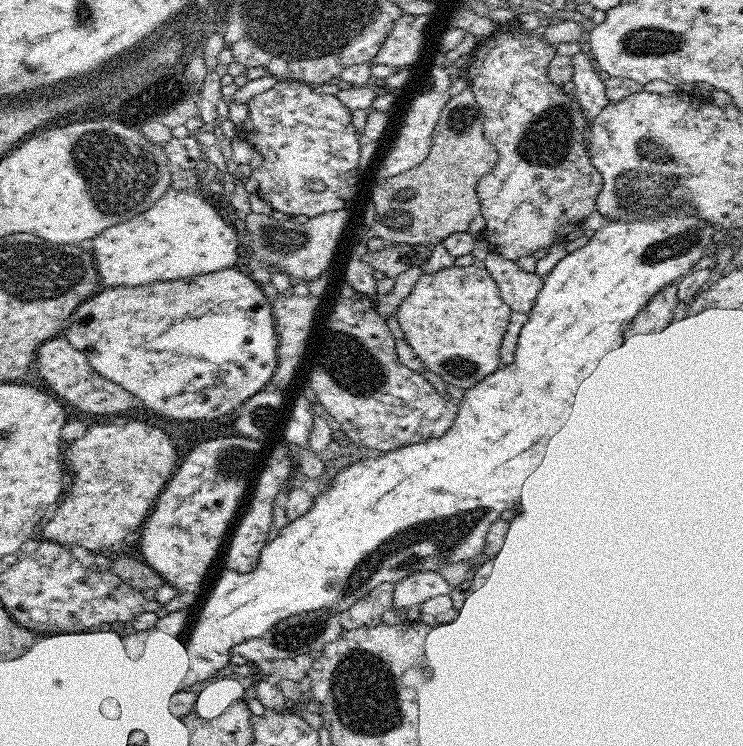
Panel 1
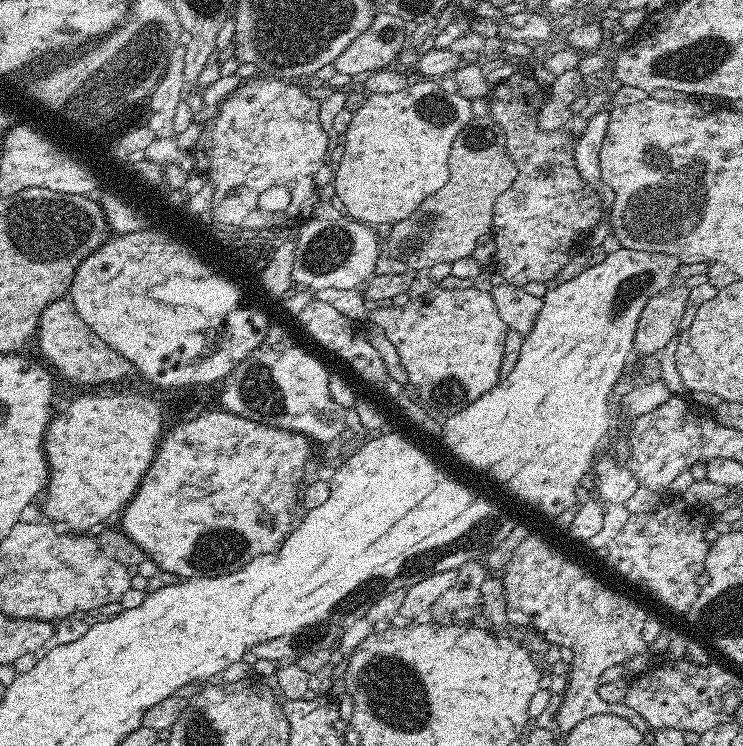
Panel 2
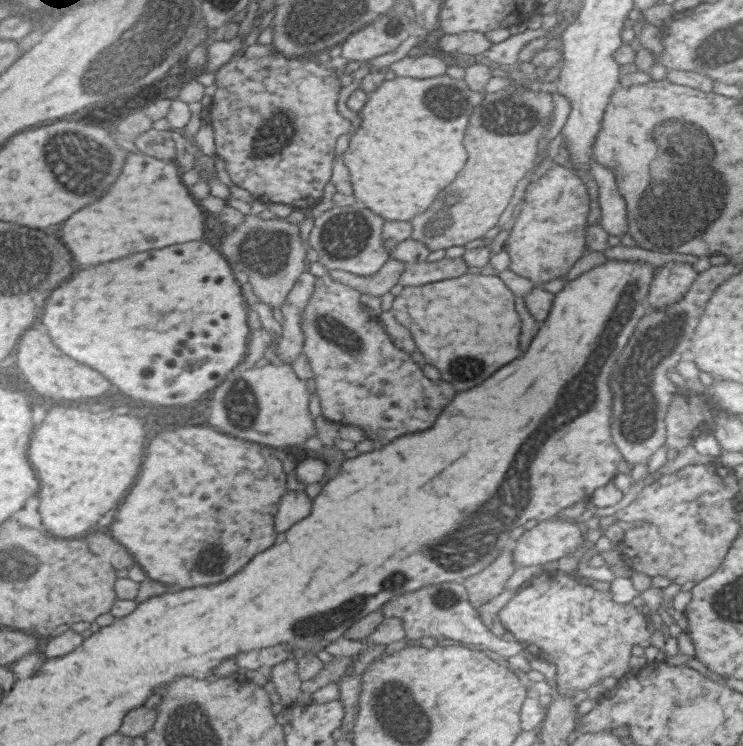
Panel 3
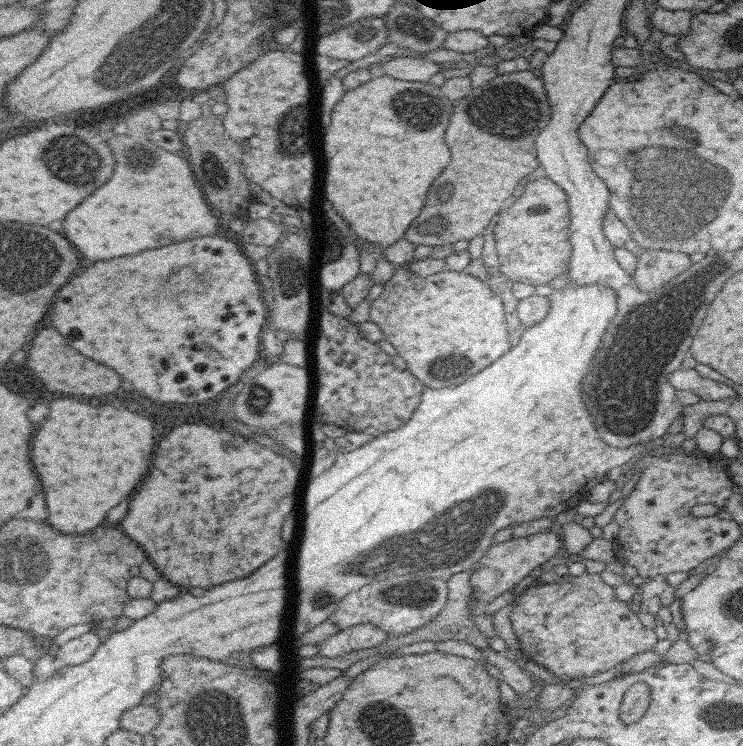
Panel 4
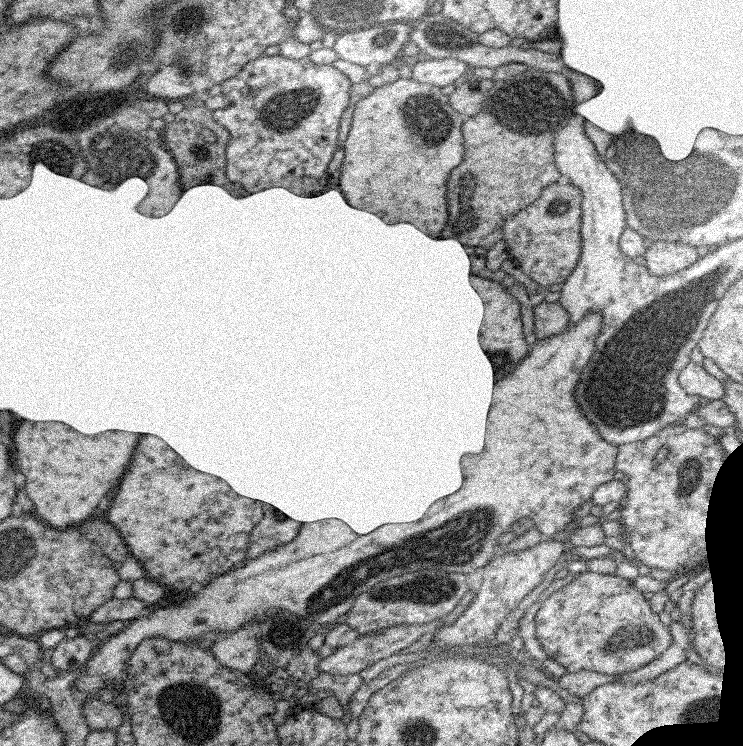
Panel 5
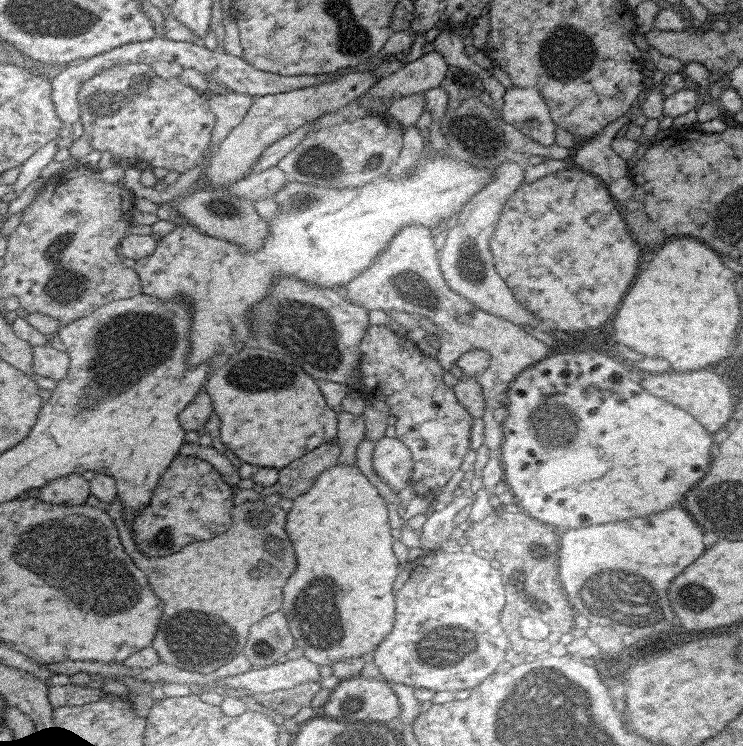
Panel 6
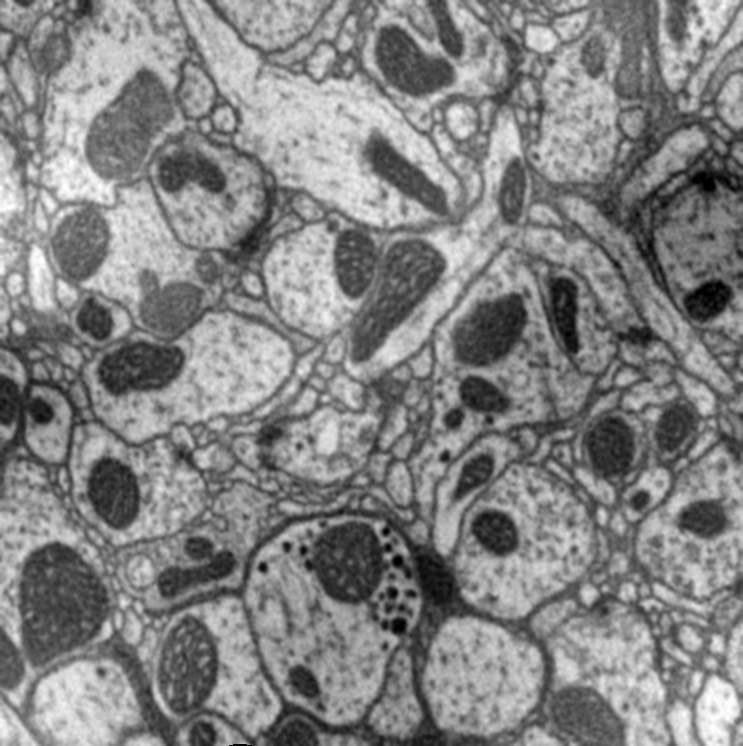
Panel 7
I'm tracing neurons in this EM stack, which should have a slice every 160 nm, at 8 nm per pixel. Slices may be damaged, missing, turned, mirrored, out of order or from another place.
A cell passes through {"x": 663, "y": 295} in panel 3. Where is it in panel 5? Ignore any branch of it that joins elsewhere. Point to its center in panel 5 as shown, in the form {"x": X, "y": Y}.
{"x": 662, "y": 259}

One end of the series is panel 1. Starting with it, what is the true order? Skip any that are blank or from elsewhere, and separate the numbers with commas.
1, 2, 3, 4, 5, 6, 7

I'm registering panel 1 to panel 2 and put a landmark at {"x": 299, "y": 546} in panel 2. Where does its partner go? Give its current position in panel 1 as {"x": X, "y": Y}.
{"x": 272, "y": 551}

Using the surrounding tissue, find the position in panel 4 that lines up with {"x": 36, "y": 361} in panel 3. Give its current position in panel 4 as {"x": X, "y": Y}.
{"x": 48, "y": 361}

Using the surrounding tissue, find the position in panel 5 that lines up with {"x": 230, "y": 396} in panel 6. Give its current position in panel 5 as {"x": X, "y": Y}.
{"x": 512, "y": 345}

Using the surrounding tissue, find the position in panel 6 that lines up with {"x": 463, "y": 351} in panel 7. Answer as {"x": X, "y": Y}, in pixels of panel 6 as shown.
{"x": 364, "y": 279}

